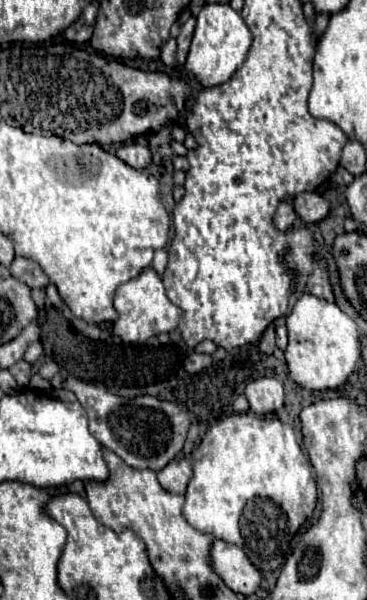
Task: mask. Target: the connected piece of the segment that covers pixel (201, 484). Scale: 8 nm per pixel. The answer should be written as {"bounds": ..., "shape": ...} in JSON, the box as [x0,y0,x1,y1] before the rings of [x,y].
{"bounds":[185,412,317,572],"shape":[[[249,412],[227,416],[205,432],[199,448],[193,454],[193,472],[195,474],[189,480],[185,494],[185,520],[201,532],[241,546],[257,570],[275,572],[281,568],[289,554],[291,540],[313,516],[317,506],[317,488],[311,474],[311,462],[297,444],[293,428],[279,420],[261,420]]]}

